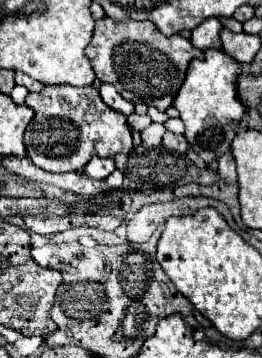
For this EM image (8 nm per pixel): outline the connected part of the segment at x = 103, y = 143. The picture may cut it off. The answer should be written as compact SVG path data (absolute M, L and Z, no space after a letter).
M46 86L38 94L28 94L26 106L34 110L34 118L24 132L26 154L46 172L80 172L92 156L106 158L132 150L132 130L126 116L106 106L94 86Z

